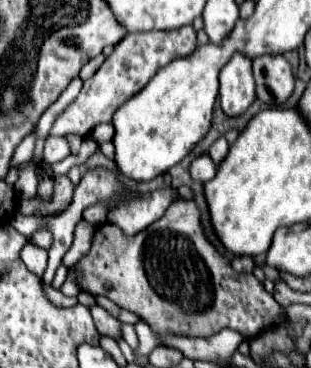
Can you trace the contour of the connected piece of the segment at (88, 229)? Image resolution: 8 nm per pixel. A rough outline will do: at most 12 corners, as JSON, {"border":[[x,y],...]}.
{"border":[[79,221],[63,265],[73,267],[93,243],[95,225]]}

